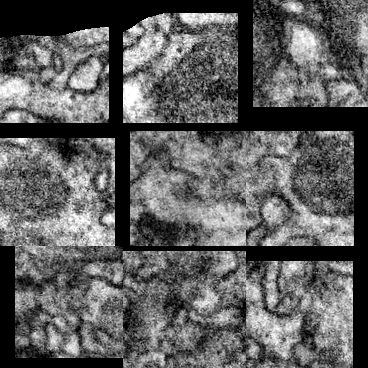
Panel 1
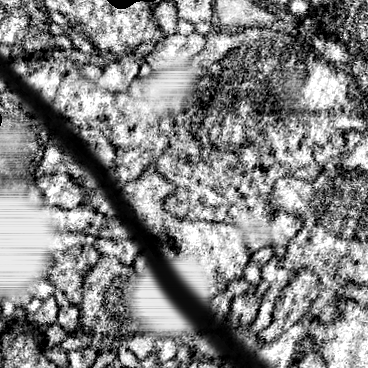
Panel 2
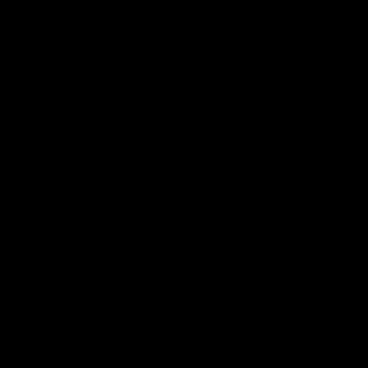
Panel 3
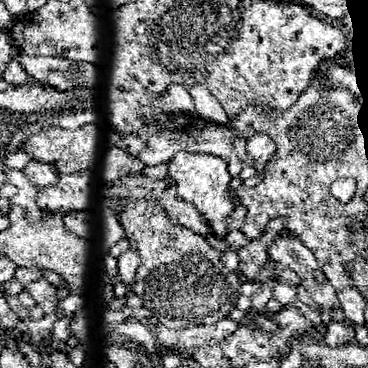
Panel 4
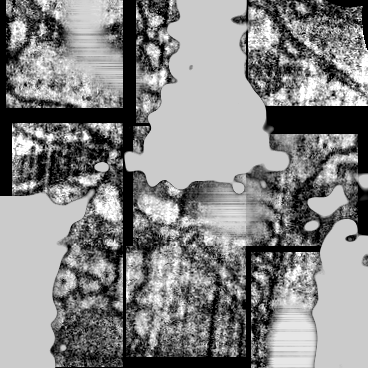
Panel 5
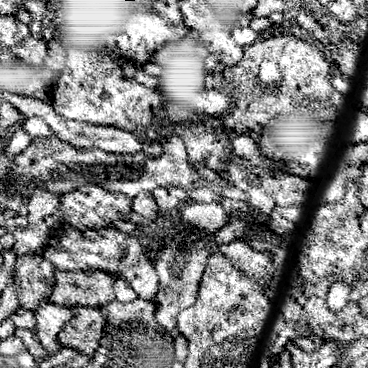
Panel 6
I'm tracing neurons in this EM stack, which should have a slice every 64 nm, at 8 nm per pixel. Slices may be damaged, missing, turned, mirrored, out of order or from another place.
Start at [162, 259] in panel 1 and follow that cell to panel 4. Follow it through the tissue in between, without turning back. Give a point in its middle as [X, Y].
[182, 280]

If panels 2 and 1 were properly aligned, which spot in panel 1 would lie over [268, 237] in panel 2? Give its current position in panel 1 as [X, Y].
[259, 216]

